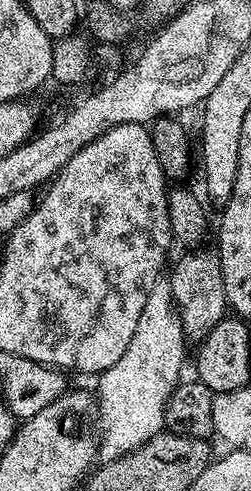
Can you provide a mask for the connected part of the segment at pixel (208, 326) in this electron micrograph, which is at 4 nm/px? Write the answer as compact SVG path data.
M200 247L190 251L180 252L179 262L171 269L169 280L171 282L171 294L175 300L175 307L179 310L179 318L183 324L183 336L188 342L198 343L217 327L217 323L222 321L228 312L229 306L225 299L225 283L221 279L221 263L218 252L214 248Z

